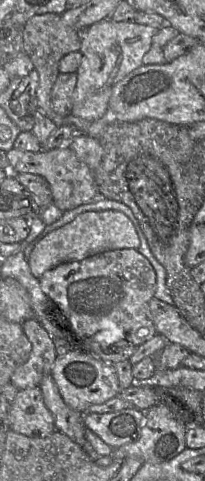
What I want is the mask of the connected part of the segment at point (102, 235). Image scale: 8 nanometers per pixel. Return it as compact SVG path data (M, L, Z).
M117 210L88 211L72 222L59 227L42 238L32 250L28 264L38 279L59 264L80 261L98 253L116 249L138 249L140 239L131 220Z

